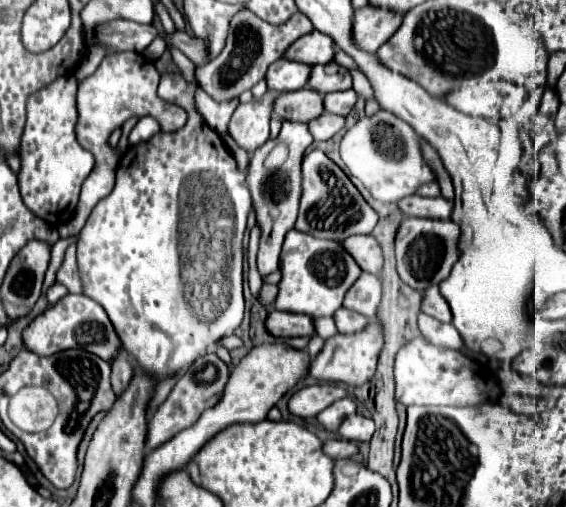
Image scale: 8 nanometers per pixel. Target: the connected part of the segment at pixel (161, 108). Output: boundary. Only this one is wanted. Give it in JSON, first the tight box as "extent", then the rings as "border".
{"extent":[59,51,187,239],"border":[[[129,51],[105,57],[101,61],[101,65],[97,67],[97,71],[93,75],[89,75],[89,79],[83,79],[79,83],[79,91],[77,91],[77,111],[79,111],[77,113],[79,115],[77,141],[81,143],[81,147],[89,149],[95,155],[96,162],[93,171],[83,183],[81,199],[79,199],[79,205],[75,209],[73,219],[59,227],[59,235],[63,239],[77,235],[83,229],[93,205],[97,205],[97,201],[101,197],[109,195],[113,189],[113,179],[115,179],[119,155],[117,155],[117,151],[113,151],[109,147],[107,139],[115,129],[119,129],[131,117],[145,117],[145,115],[155,117],[163,131],[177,131],[185,125],[187,113],[179,105],[165,103],[157,95],[159,77],[161,75],[152,62],[142,61],[137,53]]]}

